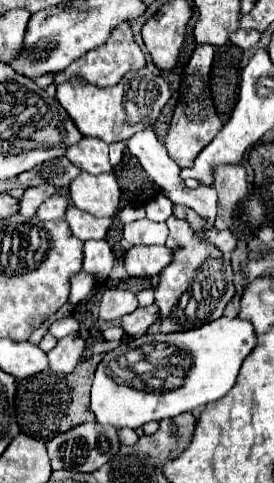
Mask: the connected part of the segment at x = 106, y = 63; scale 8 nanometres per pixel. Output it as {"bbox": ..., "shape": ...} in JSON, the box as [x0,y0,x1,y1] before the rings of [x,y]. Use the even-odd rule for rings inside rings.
{"bbox":[54,23,146,87],"shape":[[[120,23],[120,27],[116,27],[116,31],[112,31],[112,35],[108,37],[108,41],[102,47],[98,47],[94,51],[88,51],[82,59],[76,59],[62,73],[56,73],[54,75],[54,85],[60,85],[60,83],[64,83],[68,79],[74,79],[74,77],[80,77],[80,79],[84,79],[84,81],[88,81],[96,87],[112,87],[112,85],[120,83],[120,79],[126,73],[136,71],[136,69],[144,69],[144,67],[146,67],[146,59],[144,59],[142,49],[134,41],[130,23]]]}

